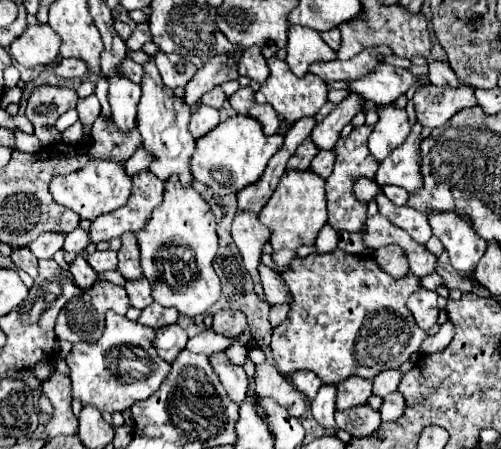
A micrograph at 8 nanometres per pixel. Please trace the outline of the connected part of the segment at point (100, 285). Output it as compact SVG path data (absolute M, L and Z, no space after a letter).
M98 280L92 288L88 288L88 292L82 292L80 296L72 298L68 302L68 306L60 312L60 316L56 320L56 326L54 326L56 336L58 336L58 340L68 340L72 344L76 344L76 342L96 342L96 340L100 340L100 336L104 332L104 314L112 310L124 316L128 308L130 308L130 300L128 300L126 290L122 286Z

